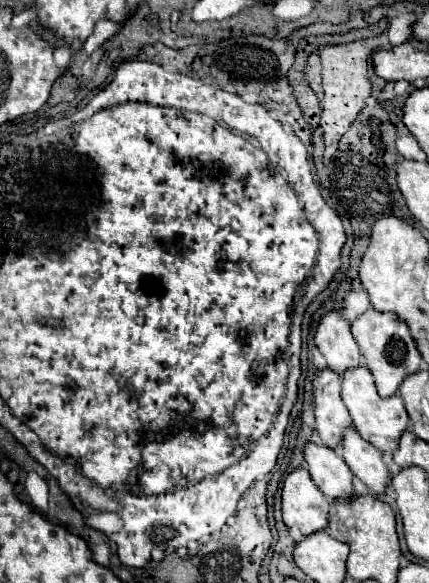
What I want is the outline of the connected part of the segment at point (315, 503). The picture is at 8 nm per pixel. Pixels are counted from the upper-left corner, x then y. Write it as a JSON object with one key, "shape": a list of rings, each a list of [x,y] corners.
{"shape":[[[295,468],[283,484],[283,522],[299,528],[301,534],[313,534],[327,526],[331,502],[313,486],[305,468]]]}

